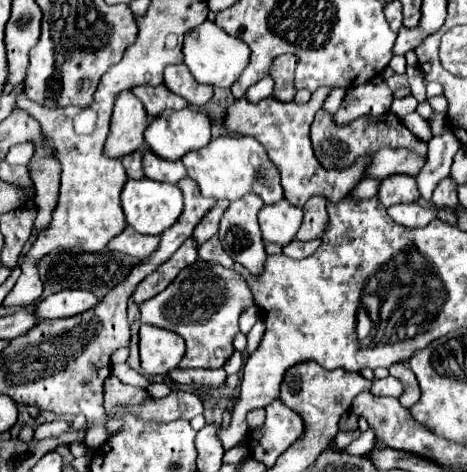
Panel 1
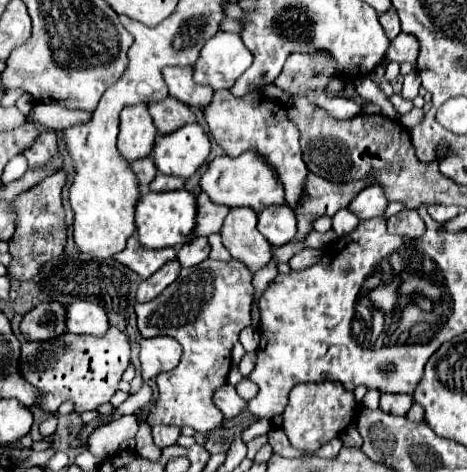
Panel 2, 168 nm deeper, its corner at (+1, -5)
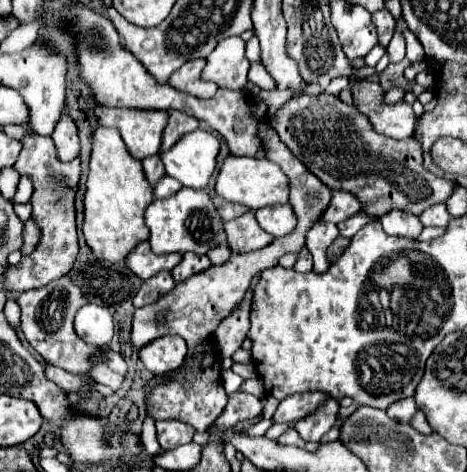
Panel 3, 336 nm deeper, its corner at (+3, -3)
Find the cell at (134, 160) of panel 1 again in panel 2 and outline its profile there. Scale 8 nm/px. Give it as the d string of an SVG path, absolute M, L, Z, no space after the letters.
M139 158L139 162L131 162L131 170L135 172L137 180L139 180L139 188L141 192L147 192L149 190L149 182L155 178L157 174L157 168L153 164L153 158Z

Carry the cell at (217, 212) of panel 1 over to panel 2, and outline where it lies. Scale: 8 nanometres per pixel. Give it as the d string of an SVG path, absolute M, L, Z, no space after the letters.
M197 236L195 242L187 242L187 246L181 246L177 250L177 260L181 262L181 266L195 266L207 260L209 250L211 246L207 242L207 236Z

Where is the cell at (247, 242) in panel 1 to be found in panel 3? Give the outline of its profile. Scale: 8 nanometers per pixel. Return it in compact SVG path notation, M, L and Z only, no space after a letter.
M247 212L235 220L225 222L227 242L233 252L253 252L269 246L275 238L265 234L255 220L253 212Z

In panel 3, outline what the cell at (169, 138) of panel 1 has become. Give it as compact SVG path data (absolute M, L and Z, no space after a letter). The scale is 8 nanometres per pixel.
M195 130L185 134L171 150L161 152L167 176L179 180L187 188L205 188L219 154L219 140L207 130Z

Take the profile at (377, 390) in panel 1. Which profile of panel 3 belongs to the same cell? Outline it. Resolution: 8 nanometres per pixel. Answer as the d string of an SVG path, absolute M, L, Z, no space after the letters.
M405 398L405 400L399 400L395 404L391 404L387 408L387 414L393 418L393 420L399 420L403 424L409 424L409 420L413 418L413 414L417 412L417 404L413 398Z

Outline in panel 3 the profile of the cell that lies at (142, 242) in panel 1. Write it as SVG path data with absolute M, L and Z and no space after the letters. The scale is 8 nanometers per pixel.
M141 242L129 256L127 266L141 278L149 280L161 270L173 270L181 262L181 254L153 254L149 242Z

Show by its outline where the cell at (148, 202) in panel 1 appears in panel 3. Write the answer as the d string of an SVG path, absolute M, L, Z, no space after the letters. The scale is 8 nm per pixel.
M181 188L177 194L165 200L153 200L153 204L145 212L145 222L151 230L149 244L155 254L169 254L169 252L193 252L193 254L207 254L209 250L217 248L225 242L225 228L223 220L217 214L209 194L205 190Z

